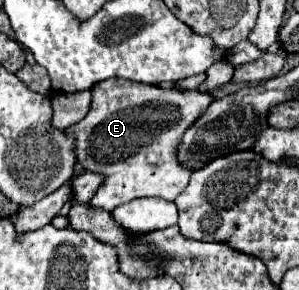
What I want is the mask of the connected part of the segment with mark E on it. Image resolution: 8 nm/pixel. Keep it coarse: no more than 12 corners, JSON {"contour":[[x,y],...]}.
{"contour":[[108,78],[64,130],[104,176],[88,204],[174,200],[210,92]]}

